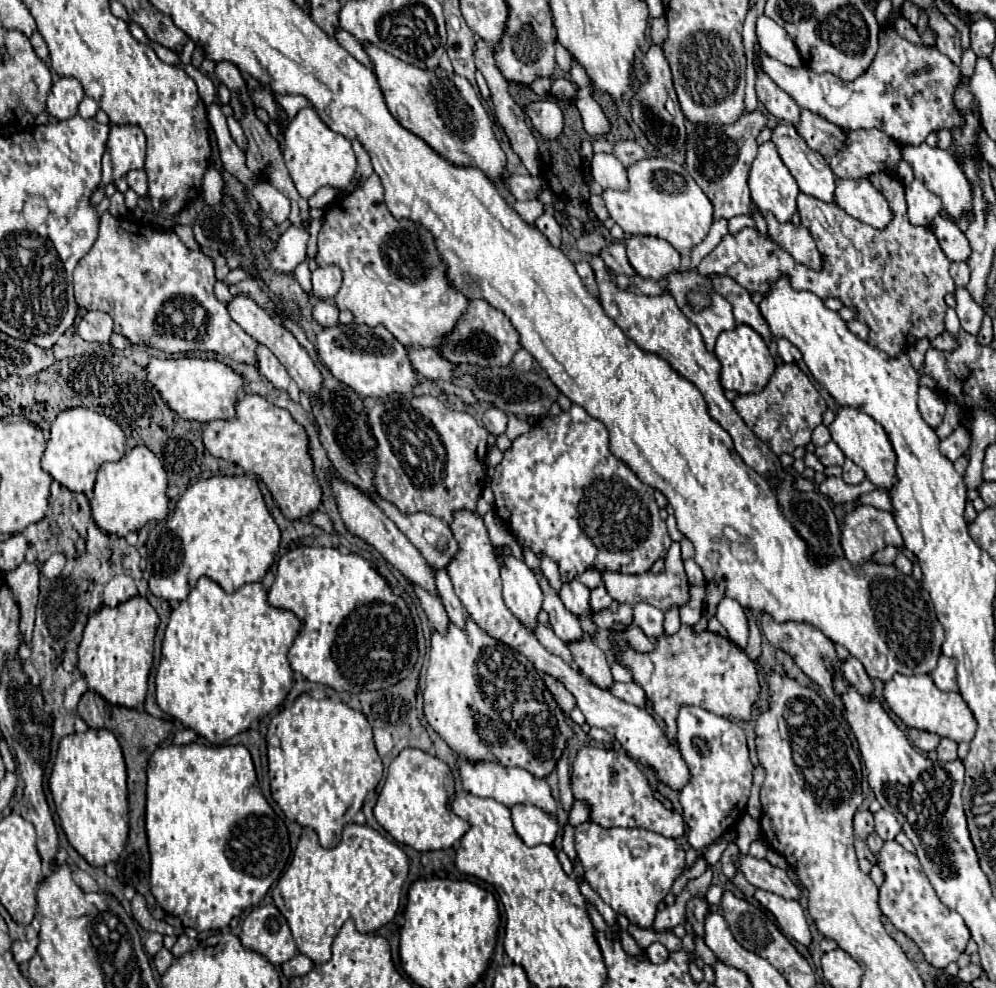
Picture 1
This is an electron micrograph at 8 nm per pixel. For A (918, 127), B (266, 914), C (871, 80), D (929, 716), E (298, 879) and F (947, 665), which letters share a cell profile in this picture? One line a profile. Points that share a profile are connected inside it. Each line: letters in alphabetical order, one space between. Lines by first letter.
A C
B
D
E
F

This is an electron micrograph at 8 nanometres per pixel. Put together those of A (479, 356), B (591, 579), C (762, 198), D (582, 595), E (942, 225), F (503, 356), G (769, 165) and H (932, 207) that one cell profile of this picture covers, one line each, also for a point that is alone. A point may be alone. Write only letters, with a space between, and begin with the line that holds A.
A F
B
C G
D
E
H

